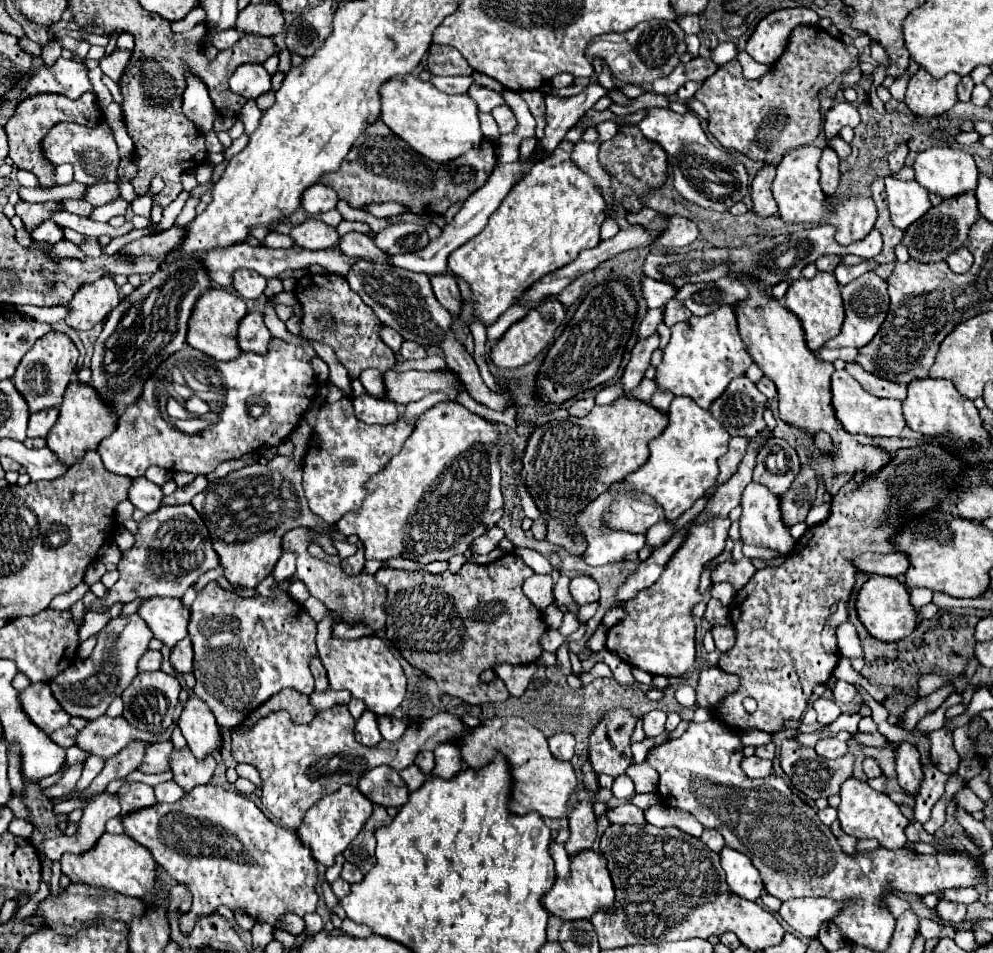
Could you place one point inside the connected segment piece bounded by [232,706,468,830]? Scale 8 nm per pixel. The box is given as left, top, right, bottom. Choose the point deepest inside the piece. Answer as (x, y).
(293, 759)

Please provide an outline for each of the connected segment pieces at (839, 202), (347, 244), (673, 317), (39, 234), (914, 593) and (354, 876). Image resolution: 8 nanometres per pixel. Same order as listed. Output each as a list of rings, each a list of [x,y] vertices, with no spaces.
[[[802,146],[796,150],[790,150],[780,166],[776,168],[776,178],[772,182],[772,192],[778,202],[778,214],[788,224],[830,224],[836,228],[836,242],[840,246],[850,246],[852,242],[864,240],[874,228],[876,222],[876,204],[870,196],[860,196],[846,192],[842,198],[826,196],[818,182],[818,160],[820,160],[820,148],[816,146]]]
[[[350,231],[346,236],[342,236],[340,248],[349,257],[360,257],[374,262],[384,262],[384,258],[390,258],[382,250],[376,250],[368,235],[356,231]]]
[[[670,300],[666,304],[666,316],[664,316],[664,324],[670,328],[674,326],[676,322],[684,322],[688,320],[692,314],[688,314],[688,308],[682,304],[682,302],[676,302],[676,300]]]
[[[52,220],[43,222],[36,230],[33,230],[30,235],[36,241],[47,241],[53,244],[64,238],[63,228]]]
[[[912,588],[910,590],[910,604],[918,610],[920,606],[932,602],[932,592],[926,590],[926,588]]]
[[[344,862],[344,868],[342,868],[342,874],[340,874],[348,884],[354,884],[354,882],[362,882],[364,874],[350,862]]]

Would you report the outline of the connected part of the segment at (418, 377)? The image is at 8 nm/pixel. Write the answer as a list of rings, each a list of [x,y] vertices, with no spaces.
[[[388,370],[382,374],[384,380],[384,396],[390,398],[390,402],[398,402],[400,406],[420,400],[426,394],[432,392],[444,392],[450,396],[450,400],[456,398],[456,390],[462,388],[460,380],[450,372],[394,372]]]

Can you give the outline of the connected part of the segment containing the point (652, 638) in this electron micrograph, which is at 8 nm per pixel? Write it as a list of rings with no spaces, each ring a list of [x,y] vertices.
[[[716,518],[702,524],[694,520],[684,542],[676,550],[676,556],[668,560],[658,582],[632,598],[624,608],[628,616],[608,630],[606,648],[610,652],[618,654],[626,664],[638,666],[652,676],[682,676],[694,666],[696,624],[690,612],[694,604],[702,600],[702,594],[698,594],[702,568],[723,552],[731,523],[729,518]]]

